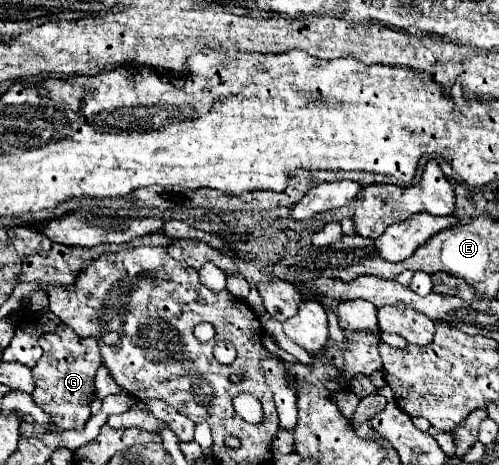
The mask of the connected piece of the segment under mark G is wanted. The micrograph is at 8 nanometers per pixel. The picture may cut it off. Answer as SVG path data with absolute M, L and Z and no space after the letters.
M68 325L56 327L54 333L44 333L38 339L44 349L40 361L32 369L36 391L32 393L36 405L48 413L60 429L82 431L90 419L90 403L94 399L94 379L102 365L96 339L78 337Z

